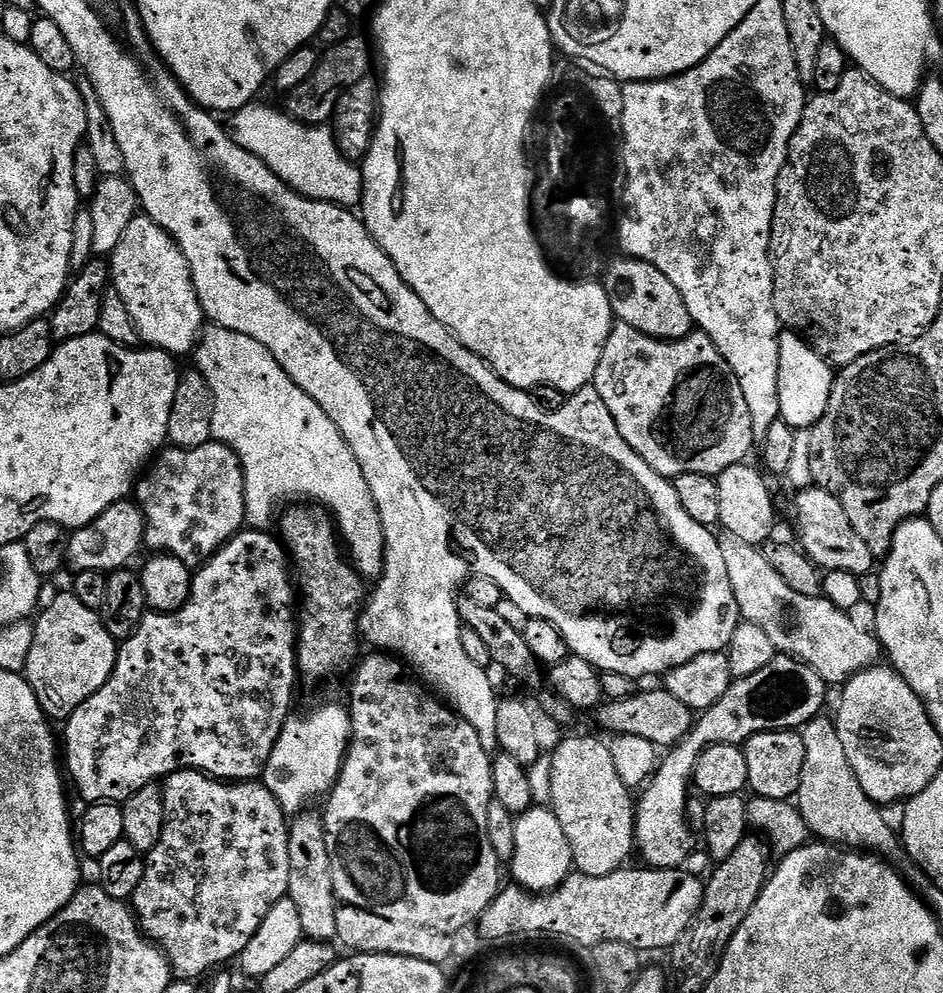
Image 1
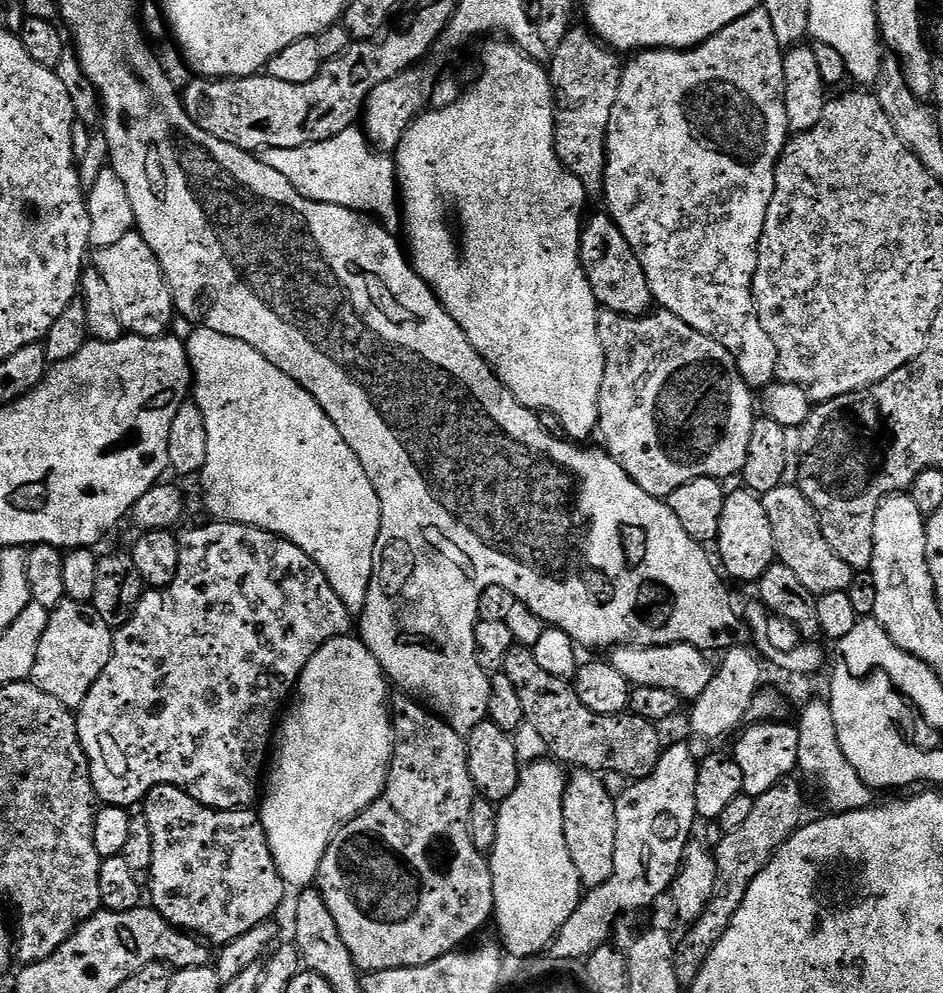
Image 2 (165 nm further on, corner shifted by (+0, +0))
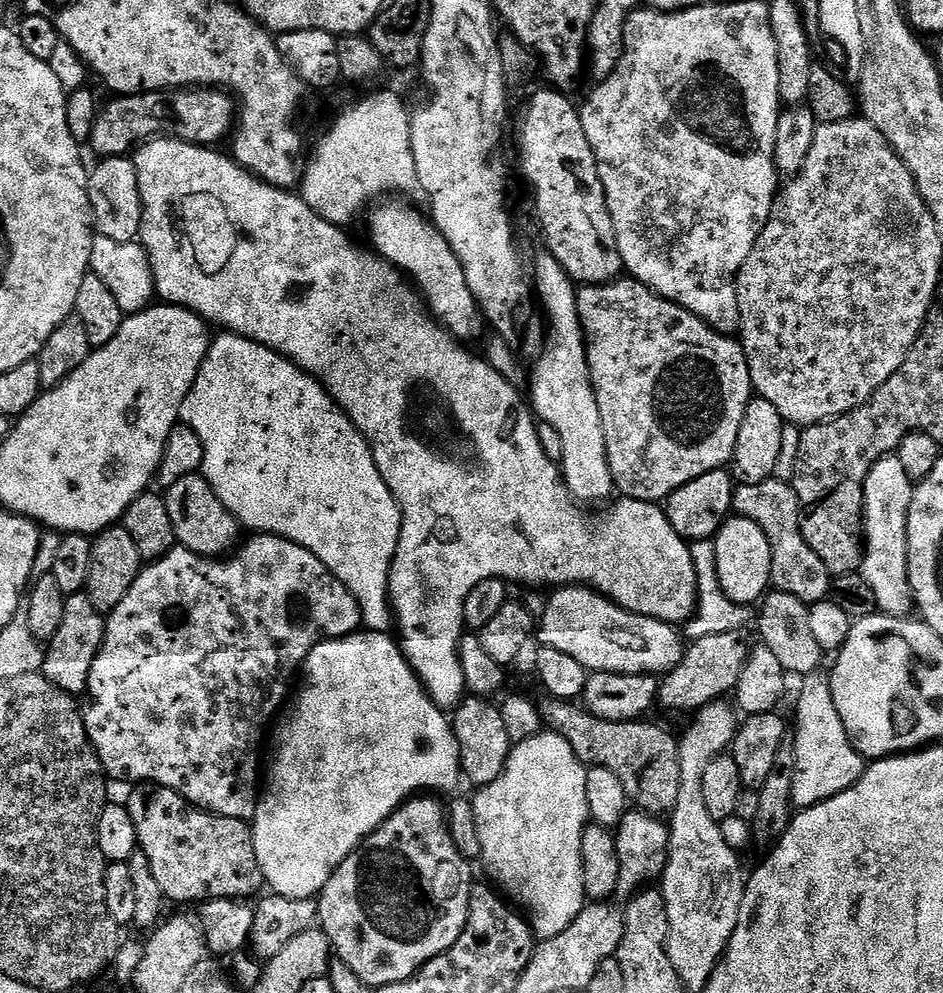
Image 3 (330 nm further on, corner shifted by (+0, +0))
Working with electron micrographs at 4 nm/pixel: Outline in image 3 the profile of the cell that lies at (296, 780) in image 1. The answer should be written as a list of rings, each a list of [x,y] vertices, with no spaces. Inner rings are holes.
[[[359,630],[359,631],[360,631],[360,632],[356,632],[356,631],[353,631],[353,632],[352,632],[352,633],[351,633],[351,634],[340,634],[340,635],[337,635],[337,636],[336,636],[336,637],[335,637],[335,638],[325,638],[325,639],[323,639],[323,640],[321,640],[321,641],[320,641],[320,643],[318,643],[318,644],[315,644],[315,646],[314,646],[314,647],[313,647],[313,648],[311,648],[311,649],[310,649],[310,650],[309,650],[309,652],[308,652],[308,655],[307,655],[307,656],[305,656],[305,657],[303,657],[303,660],[302,660],[302,676],[303,676],[303,672],[304,672],[304,681],[302,681],[302,682],[301,682],[301,684],[300,684],[300,689],[298,689],[298,688],[299,688],[299,684],[298,684],[298,687],[297,687],[297,688],[296,688],[296,689],[295,689],[295,692],[294,692],[294,695],[293,695],[293,696],[292,696],[292,697],[291,697],[291,700],[290,700],[290,703],[289,703],[289,704],[288,704],[288,705],[287,705],[287,707],[285,707],[285,708],[284,708],[284,709],[283,709],[283,712],[282,712],[282,715],[281,715],[281,716],[280,716],[280,717],[279,717],[279,720],[280,720],[280,719],[281,719],[281,720],[280,720],[280,725],[278,725],[278,724],[279,724],[279,720],[278,720],[278,723],[277,723],[277,724],[276,724],[276,725],[275,725],[275,728],[276,728],[276,727],[277,727],[277,728],[276,728],[276,733],[274,733],[274,734],[273,734],[273,736],[272,736],[272,733],[271,733],[271,736],[270,736],[270,748],[271,748],[271,744],[272,744],[272,765],[270,765],[270,766],[269,766],[269,768],[268,768],[268,765],[267,765],[267,768],[266,768],[266,779],[265,779],[265,780],[264,780],[264,781],[263,781],[263,784],[262,784],[262,791],[261,791],[261,794],[260,794],[260,802],[259,802],[259,804],[257,804],[257,805],[256,805],[256,816],[255,816],[255,818],[253,818],[253,819],[252,819],[252,821],[251,821],[251,822],[250,822],[250,827],[251,827],[251,830],[252,830],[252,843],[251,843],[251,845],[250,845],[250,852],[251,852],[251,855],[252,855],[252,856],[253,856],[253,857],[254,857],[254,864],[255,864],[255,867],[256,867],[256,868],[257,868],[257,869],[258,869],[258,872],[259,872],[259,868],[258,868],[258,867],[260,867],[260,872],[261,872],[261,874],[262,874],[262,875],[264,875],[264,880],[265,880],[265,882],[266,882],[266,883],[268,883],[268,884],[269,884],[269,886],[270,886],[270,887],[272,887],[272,888],[270,888],[270,889],[271,889],[271,891],[272,891],[272,892],[273,892],[273,893],[275,893],[275,895],[277,895],[277,896],[285,896],[285,897],[286,897],[286,898],[288,898],[288,899],[313,899],[313,898],[316,898],[316,897],[319,897],[319,894],[320,894],[320,892],[321,892],[321,891],[322,891],[322,890],[323,890],[323,889],[324,889],[324,887],[325,887],[325,886],[326,886],[326,882],[327,882],[327,881],[328,881],[328,880],[329,880],[329,878],[331,878],[331,876],[332,876],[332,875],[333,875],[333,874],[334,874],[334,870],[338,870],[338,866],[342,866],[342,862],[343,862],[343,861],[344,861],[344,860],[345,860],[345,859],[346,859],[346,857],[347,857],[347,856],[349,856],[349,854],[351,854],[351,852],[353,852],[353,850],[354,850],[354,849],[356,849],[356,848],[358,848],[358,847],[360,847],[360,845],[361,845],[361,844],[363,844],[363,843],[364,843],[364,840],[365,840],[365,839],[366,839],[366,837],[367,837],[367,836],[368,836],[368,835],[369,835],[369,834],[371,834],[371,833],[372,833],[372,832],[373,832],[373,831],[374,831],[374,830],[378,830],[378,826],[382,826],[382,822],[386,822],[386,818],[390,818],[390,814],[394,814],[394,813],[395,813],[395,812],[397,812],[397,810],[398,810],[398,809],[400,809],[400,805],[401,805],[401,804],[403,804],[403,803],[404,803],[404,801],[406,801],[406,800],[411,800],[411,799],[413,799],[413,797],[415,797],[415,796],[416,796],[416,795],[417,795],[417,794],[424,794],[424,793],[427,793],[427,792],[428,792],[428,791],[429,791],[429,790],[431,790],[431,791],[432,791],[432,792],[433,792],[433,793],[436,793],[436,792],[448,792],[448,791],[450,791],[450,790],[451,790],[451,788],[452,788],[452,787],[454,787],[454,786],[455,786],[455,784],[456,784],[456,783],[458,783],[458,782],[459,782],[459,783],[461,783],[461,780],[462,780],[462,769],[461,769],[461,767],[460,767],[460,747],[459,747],[459,746],[458,746],[458,742],[457,742],[457,741],[456,741],[456,731],[454,731],[454,729],[452,729],[452,720],[451,720],[451,719],[449,719],[449,717],[447,717],[447,718],[446,718],[446,717],[444,717],[444,716],[447,716],[447,715],[446,715],[446,712],[445,712],[445,709],[442,709],[442,708],[439,708],[439,707],[438,707],[438,705],[436,705],[436,704],[435,704],[435,702],[434,702],[434,701],[432,701],[432,698],[431,698],[431,696],[429,696],[429,695],[428,695],[428,693],[427,693],[427,692],[425,692],[425,690],[424,690],[424,686],[423,686],[423,684],[421,684],[421,683],[420,683],[420,677],[419,677],[419,676],[417,676],[417,675],[416,675],[416,673],[415,673],[415,672],[414,672],[414,671],[413,671],[413,668],[412,668],[412,666],[411,666],[411,664],[409,664],[409,663],[408,663],[408,661],[407,661],[407,660],[405,660],[405,659],[404,659],[404,653],[403,653],[403,651],[402,651],[402,649],[401,649],[401,647],[400,647],[400,645],[399,645],[399,643],[397,643],[397,641],[396,641],[396,640],[395,640],[395,639],[393,639],[393,640],[391,640],[391,638],[390,638],[390,637],[391,637],[391,635],[389,635],[389,633],[388,633],[388,632],[370,632],[370,631],[367,631],[367,630]]]

